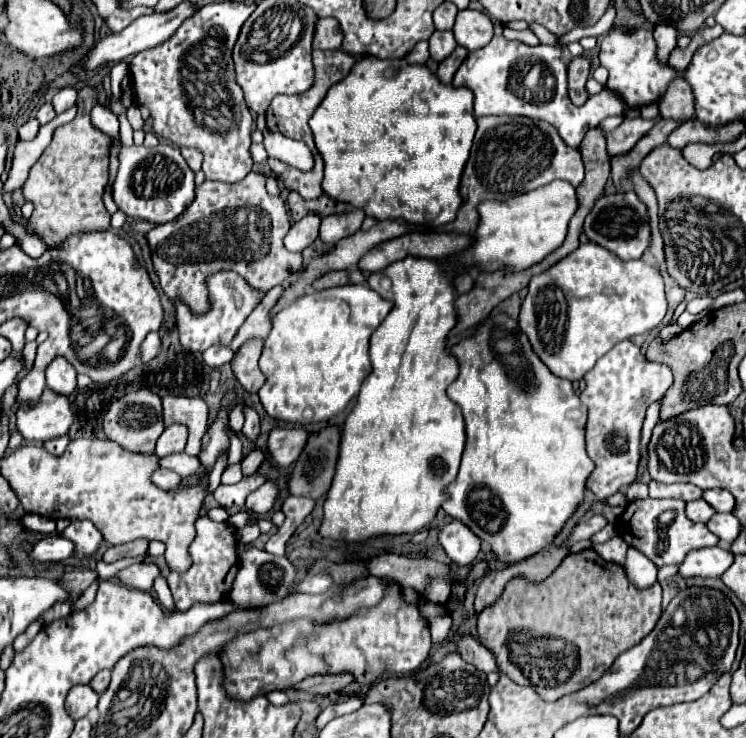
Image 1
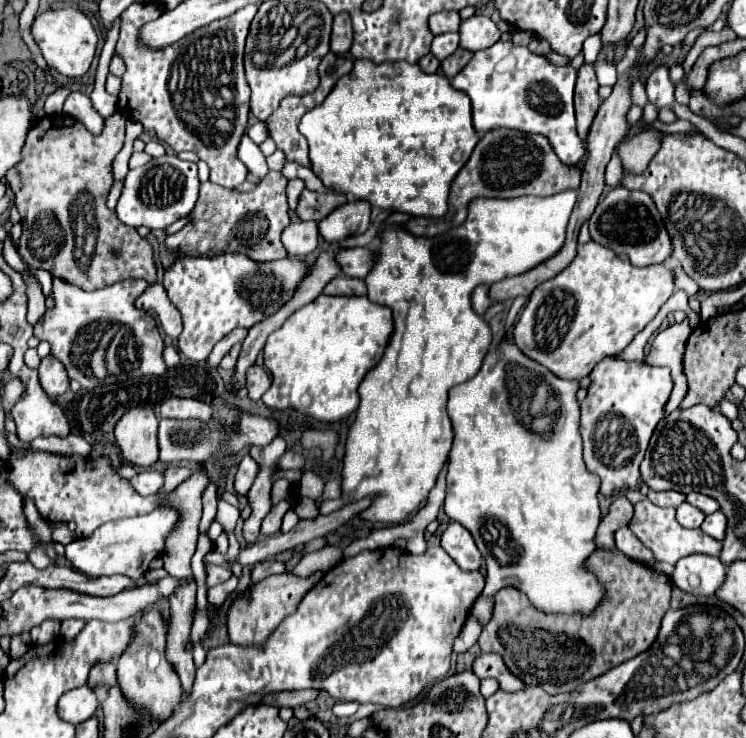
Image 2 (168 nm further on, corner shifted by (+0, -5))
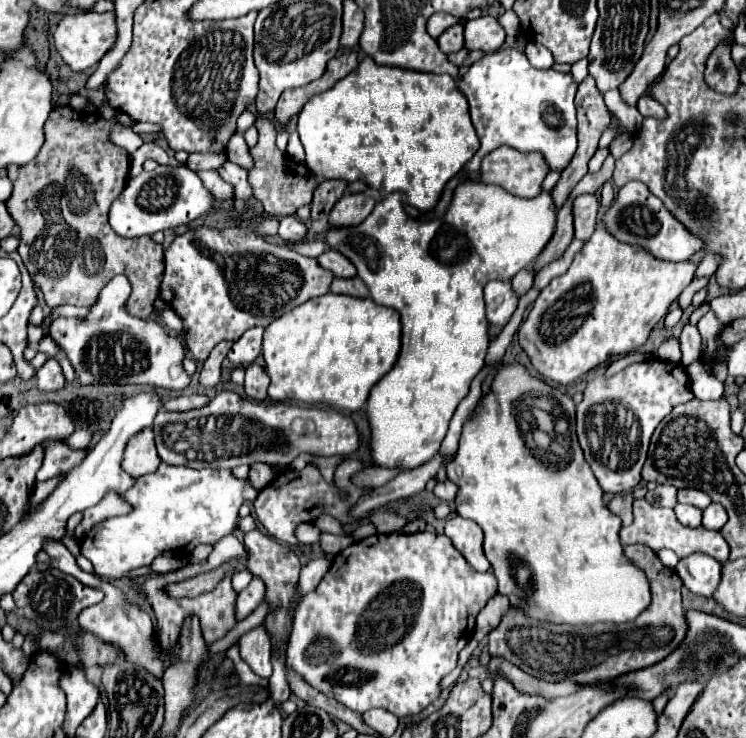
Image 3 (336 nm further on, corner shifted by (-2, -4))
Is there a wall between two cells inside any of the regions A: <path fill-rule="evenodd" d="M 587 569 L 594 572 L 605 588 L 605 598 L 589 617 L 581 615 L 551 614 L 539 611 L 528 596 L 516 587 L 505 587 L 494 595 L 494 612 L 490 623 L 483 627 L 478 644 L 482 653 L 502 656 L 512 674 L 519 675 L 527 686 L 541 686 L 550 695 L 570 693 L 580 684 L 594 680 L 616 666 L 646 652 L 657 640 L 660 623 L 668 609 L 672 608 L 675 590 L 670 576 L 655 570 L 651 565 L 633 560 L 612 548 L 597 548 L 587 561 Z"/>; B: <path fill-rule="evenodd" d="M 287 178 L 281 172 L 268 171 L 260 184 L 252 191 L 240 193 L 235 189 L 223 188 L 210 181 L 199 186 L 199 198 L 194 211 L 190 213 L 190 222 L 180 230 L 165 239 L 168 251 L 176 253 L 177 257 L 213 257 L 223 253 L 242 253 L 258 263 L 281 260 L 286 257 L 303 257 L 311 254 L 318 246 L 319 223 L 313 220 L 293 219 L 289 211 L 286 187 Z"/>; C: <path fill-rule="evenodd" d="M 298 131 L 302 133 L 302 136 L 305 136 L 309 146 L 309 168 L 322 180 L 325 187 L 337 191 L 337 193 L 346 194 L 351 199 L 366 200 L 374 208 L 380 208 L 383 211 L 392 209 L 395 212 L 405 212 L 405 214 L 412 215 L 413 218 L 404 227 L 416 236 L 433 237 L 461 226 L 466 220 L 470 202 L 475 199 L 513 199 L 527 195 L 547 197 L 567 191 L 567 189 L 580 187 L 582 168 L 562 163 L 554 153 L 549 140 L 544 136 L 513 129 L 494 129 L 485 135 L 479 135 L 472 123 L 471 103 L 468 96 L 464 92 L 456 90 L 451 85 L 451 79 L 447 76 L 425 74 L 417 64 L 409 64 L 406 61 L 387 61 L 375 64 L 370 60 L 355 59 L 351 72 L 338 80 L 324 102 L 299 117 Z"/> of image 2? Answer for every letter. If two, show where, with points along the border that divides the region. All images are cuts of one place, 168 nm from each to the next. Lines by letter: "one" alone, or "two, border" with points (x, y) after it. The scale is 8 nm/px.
A: one
B: two, border (293, 219), (280, 234), (281, 244), (289, 256)
C: two, border (481, 135), (469, 157), (449, 185), (447, 210), (445, 213), (439, 217), (413, 217)

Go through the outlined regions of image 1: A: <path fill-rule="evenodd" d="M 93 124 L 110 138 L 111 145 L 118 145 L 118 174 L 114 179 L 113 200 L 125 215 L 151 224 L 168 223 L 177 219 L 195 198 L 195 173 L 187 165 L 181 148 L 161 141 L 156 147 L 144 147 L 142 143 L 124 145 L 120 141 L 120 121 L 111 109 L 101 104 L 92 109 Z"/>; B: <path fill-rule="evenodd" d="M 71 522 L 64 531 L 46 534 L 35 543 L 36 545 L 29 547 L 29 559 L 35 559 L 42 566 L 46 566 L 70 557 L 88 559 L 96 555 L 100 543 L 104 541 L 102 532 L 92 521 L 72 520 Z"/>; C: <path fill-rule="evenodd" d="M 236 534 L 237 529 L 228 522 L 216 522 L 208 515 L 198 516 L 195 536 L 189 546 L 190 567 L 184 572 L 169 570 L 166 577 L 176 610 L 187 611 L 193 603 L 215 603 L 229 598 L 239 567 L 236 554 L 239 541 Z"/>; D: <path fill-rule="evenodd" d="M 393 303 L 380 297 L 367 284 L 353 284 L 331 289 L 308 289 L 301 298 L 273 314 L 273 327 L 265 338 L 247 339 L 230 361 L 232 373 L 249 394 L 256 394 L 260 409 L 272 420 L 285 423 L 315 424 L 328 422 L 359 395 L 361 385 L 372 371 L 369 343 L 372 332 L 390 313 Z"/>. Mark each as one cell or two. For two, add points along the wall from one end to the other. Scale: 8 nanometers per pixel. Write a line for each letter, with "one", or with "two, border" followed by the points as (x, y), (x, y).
A: one
B: two, border (56, 534), (67, 538), (71, 542), (73, 545), (71, 556)
C: one
D: two, border (265, 338), (258, 359), (258, 366), (265, 380), (257, 390), (257, 394)

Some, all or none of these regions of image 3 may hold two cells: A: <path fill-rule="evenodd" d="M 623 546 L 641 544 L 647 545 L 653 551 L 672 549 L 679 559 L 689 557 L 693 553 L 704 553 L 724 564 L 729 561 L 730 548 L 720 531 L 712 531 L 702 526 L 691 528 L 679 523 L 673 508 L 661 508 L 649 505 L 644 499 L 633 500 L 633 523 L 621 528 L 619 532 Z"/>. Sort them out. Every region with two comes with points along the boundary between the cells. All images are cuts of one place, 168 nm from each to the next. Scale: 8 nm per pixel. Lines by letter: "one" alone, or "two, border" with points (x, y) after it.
A: one

